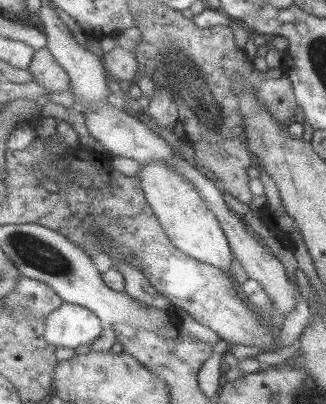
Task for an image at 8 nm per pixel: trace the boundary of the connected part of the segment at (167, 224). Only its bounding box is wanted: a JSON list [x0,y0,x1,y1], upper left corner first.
[135,162,233,272]

